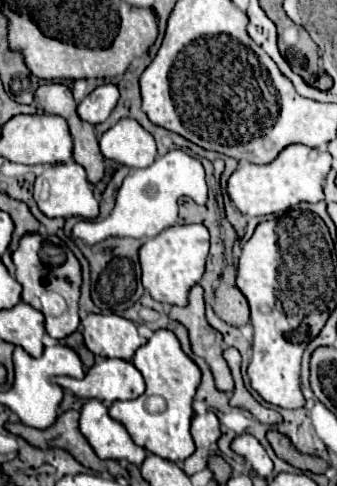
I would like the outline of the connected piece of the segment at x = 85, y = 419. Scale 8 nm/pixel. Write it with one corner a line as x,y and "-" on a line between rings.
88,399
80,411
80,431
100,459
126,459
140,465
146,449
138,447
128,431
108,415
108,409
98,399

